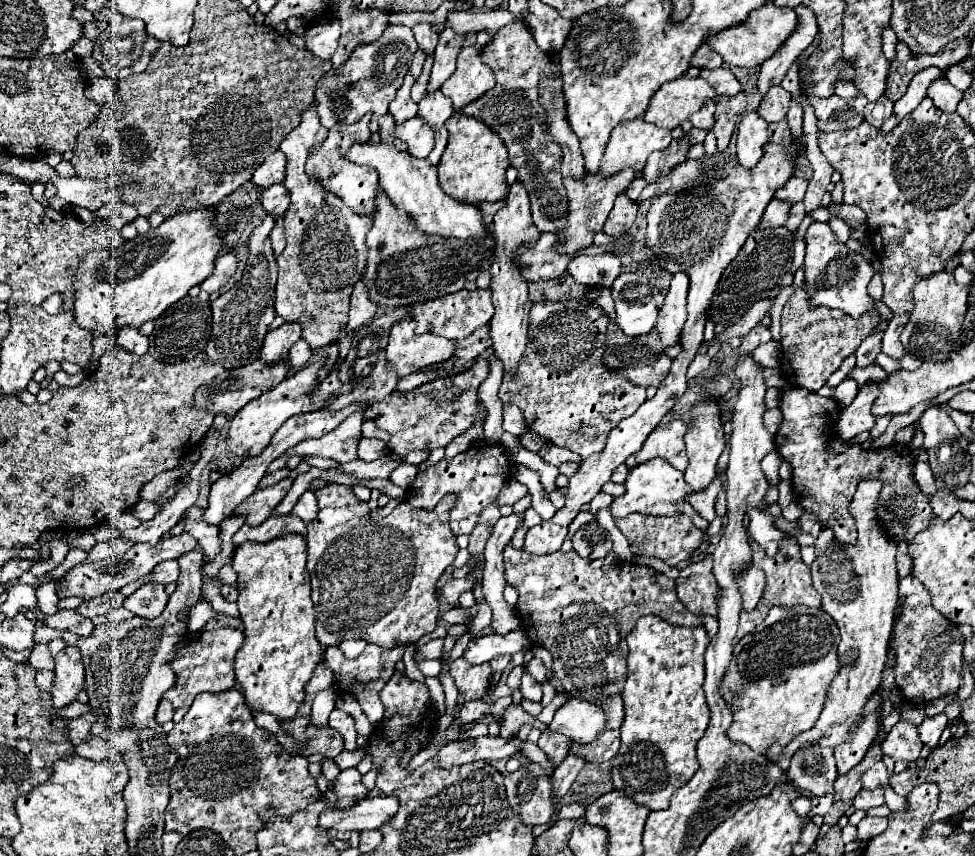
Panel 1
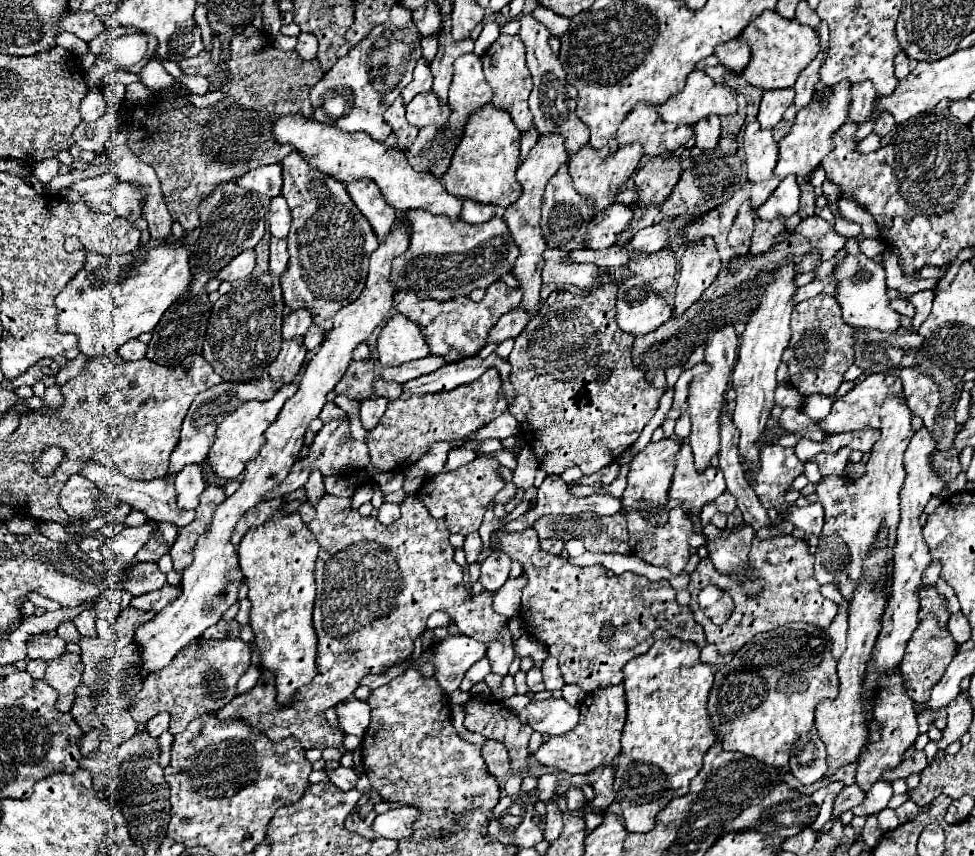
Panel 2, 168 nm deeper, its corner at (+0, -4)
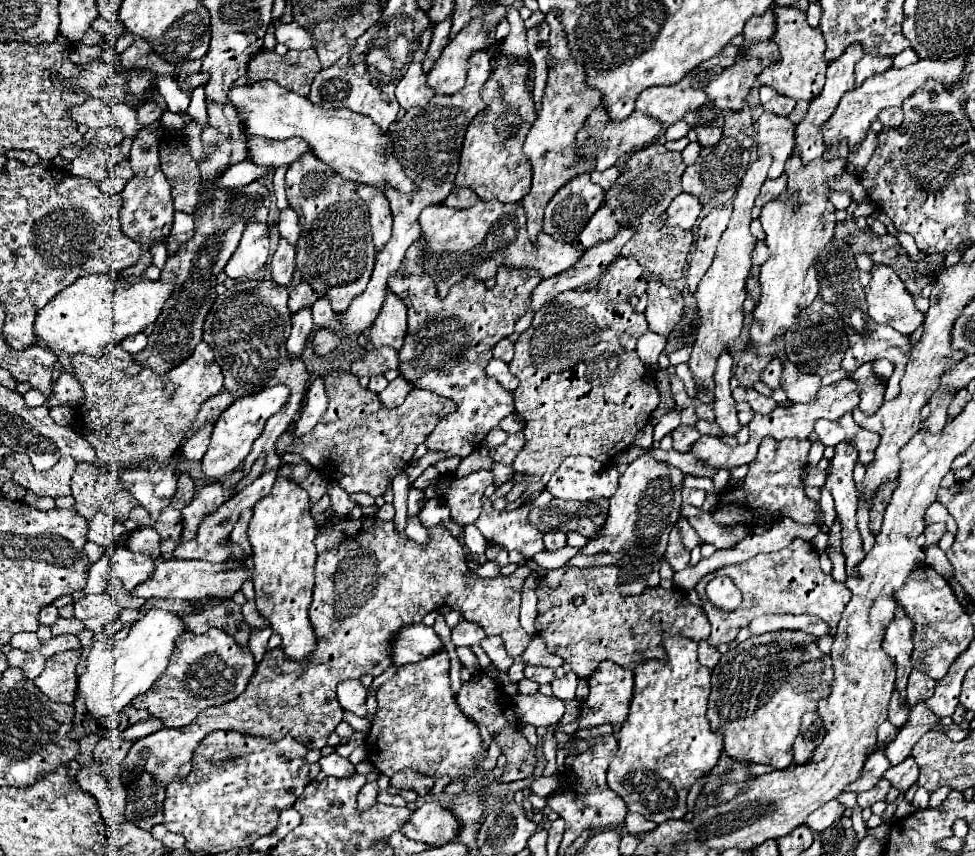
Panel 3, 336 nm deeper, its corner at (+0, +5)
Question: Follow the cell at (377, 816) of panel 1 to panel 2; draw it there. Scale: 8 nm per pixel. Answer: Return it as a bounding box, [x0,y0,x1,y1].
[371,805,417,839]

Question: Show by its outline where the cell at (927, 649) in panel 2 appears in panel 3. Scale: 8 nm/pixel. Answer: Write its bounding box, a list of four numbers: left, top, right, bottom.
[907,670,935,706]

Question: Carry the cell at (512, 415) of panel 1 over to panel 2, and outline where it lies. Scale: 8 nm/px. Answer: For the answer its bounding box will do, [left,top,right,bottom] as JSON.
[401,353,513,405]

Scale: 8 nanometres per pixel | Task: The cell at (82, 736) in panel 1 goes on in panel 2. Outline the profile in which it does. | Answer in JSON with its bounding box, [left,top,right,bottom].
[79,729,99,755]

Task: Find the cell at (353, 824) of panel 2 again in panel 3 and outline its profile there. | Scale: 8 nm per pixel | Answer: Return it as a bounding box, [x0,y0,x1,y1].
[357,782,377,810]

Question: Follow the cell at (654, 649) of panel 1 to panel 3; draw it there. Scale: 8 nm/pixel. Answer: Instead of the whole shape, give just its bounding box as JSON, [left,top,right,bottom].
[607,638,723,824]

